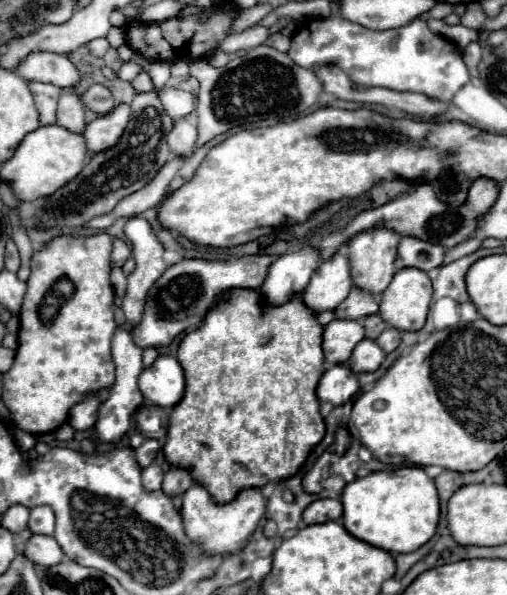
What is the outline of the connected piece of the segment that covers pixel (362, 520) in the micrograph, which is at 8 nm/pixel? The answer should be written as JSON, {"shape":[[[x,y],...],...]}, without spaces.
{"shape":[[[421,467],[375,471],[347,483],[341,493],[343,527],[359,541],[389,553],[411,553],[427,543],[439,523],[439,497],[435,483]]]}

